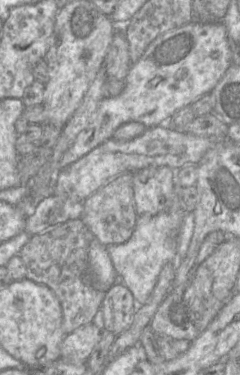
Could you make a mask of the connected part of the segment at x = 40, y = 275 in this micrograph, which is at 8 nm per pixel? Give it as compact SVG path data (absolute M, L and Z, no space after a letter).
M80 219L52 227L31 237L20 251L27 269L27 278L49 287L62 308L62 329L65 335L92 323L102 305L105 293L90 283L88 252L94 235Z

